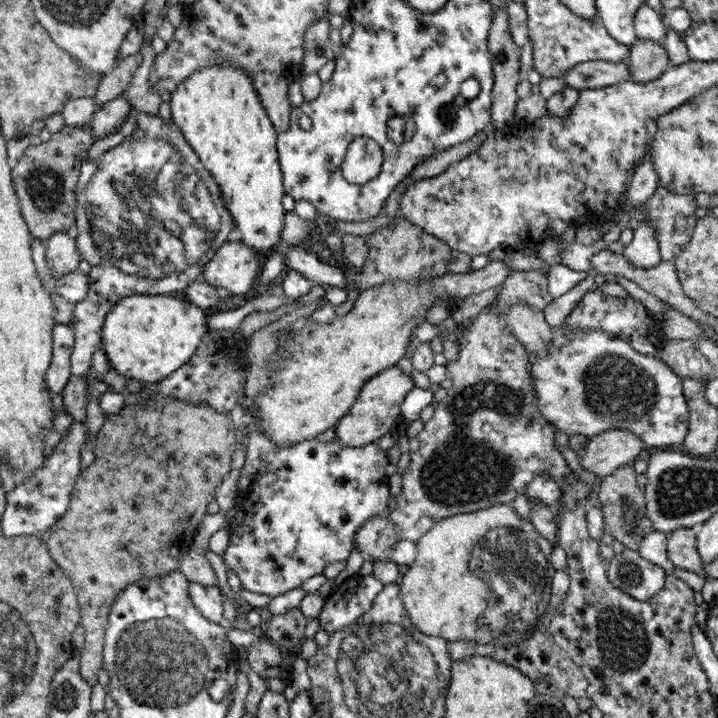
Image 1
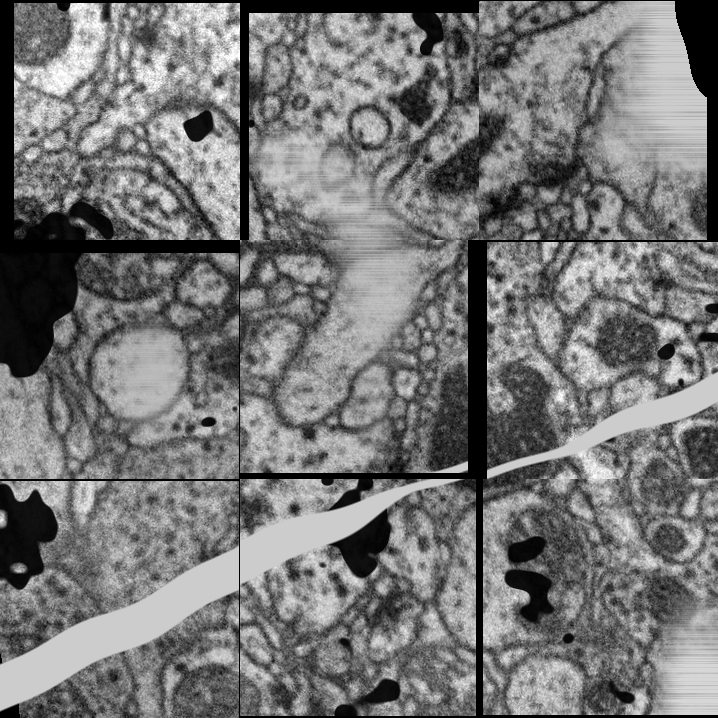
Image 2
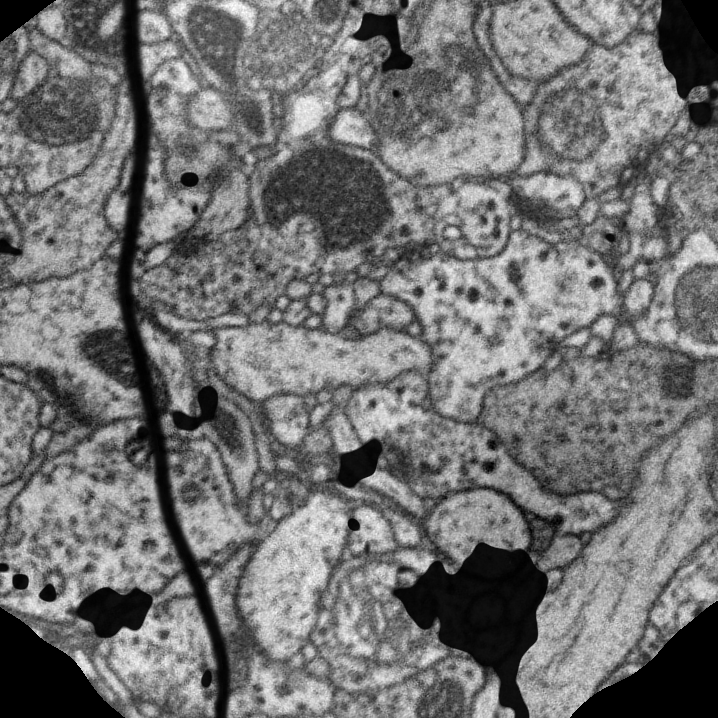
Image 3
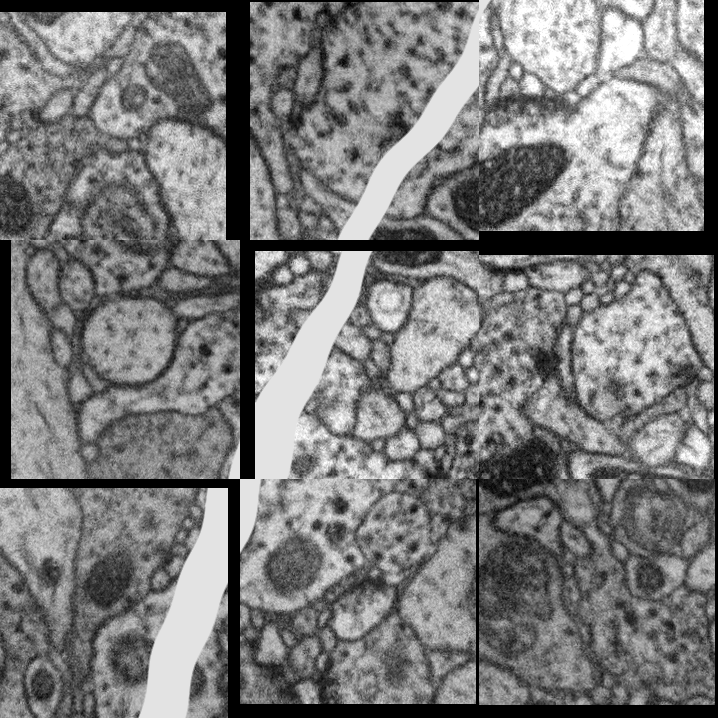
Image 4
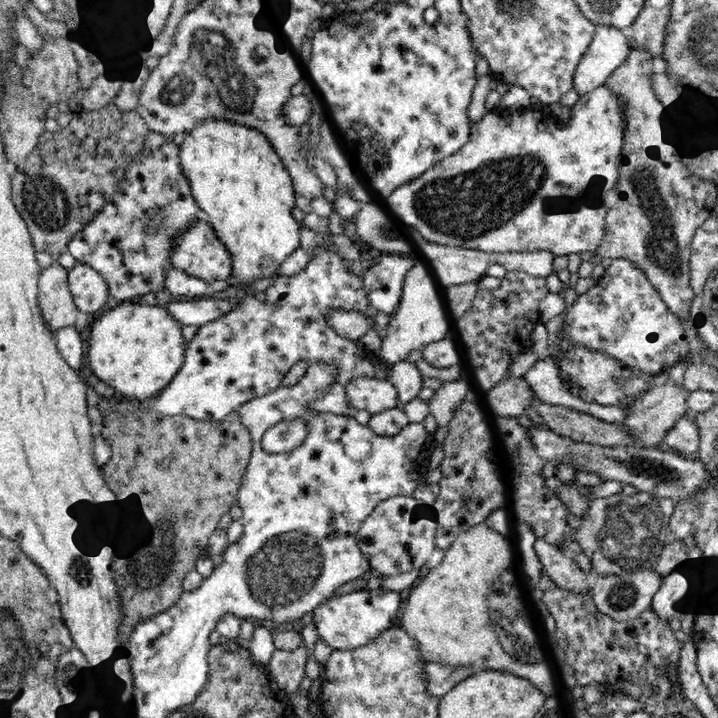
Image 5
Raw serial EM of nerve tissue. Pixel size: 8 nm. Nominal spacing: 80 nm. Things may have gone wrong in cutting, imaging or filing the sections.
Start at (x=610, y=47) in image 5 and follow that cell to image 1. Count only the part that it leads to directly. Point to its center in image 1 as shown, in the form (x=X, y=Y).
(x=617, y=4)

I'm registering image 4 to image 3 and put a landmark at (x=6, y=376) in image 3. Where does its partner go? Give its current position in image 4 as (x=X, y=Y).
(x=588, y=77)

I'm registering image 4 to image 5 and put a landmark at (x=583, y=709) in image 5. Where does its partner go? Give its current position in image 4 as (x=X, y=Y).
(x=618, y=692)

